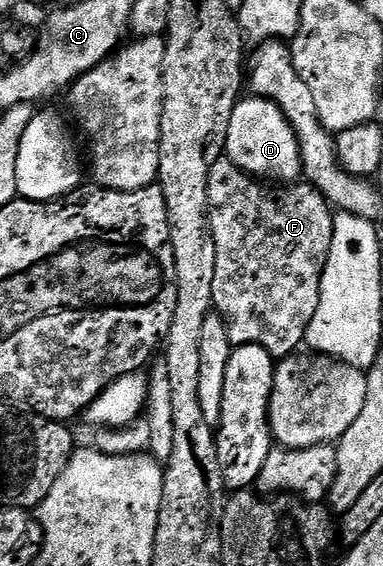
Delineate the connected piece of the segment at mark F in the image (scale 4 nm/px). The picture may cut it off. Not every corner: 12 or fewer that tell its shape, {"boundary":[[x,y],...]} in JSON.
{"boundary":[[228,161],[209,198],[232,342],[292,356],[334,208]]}

